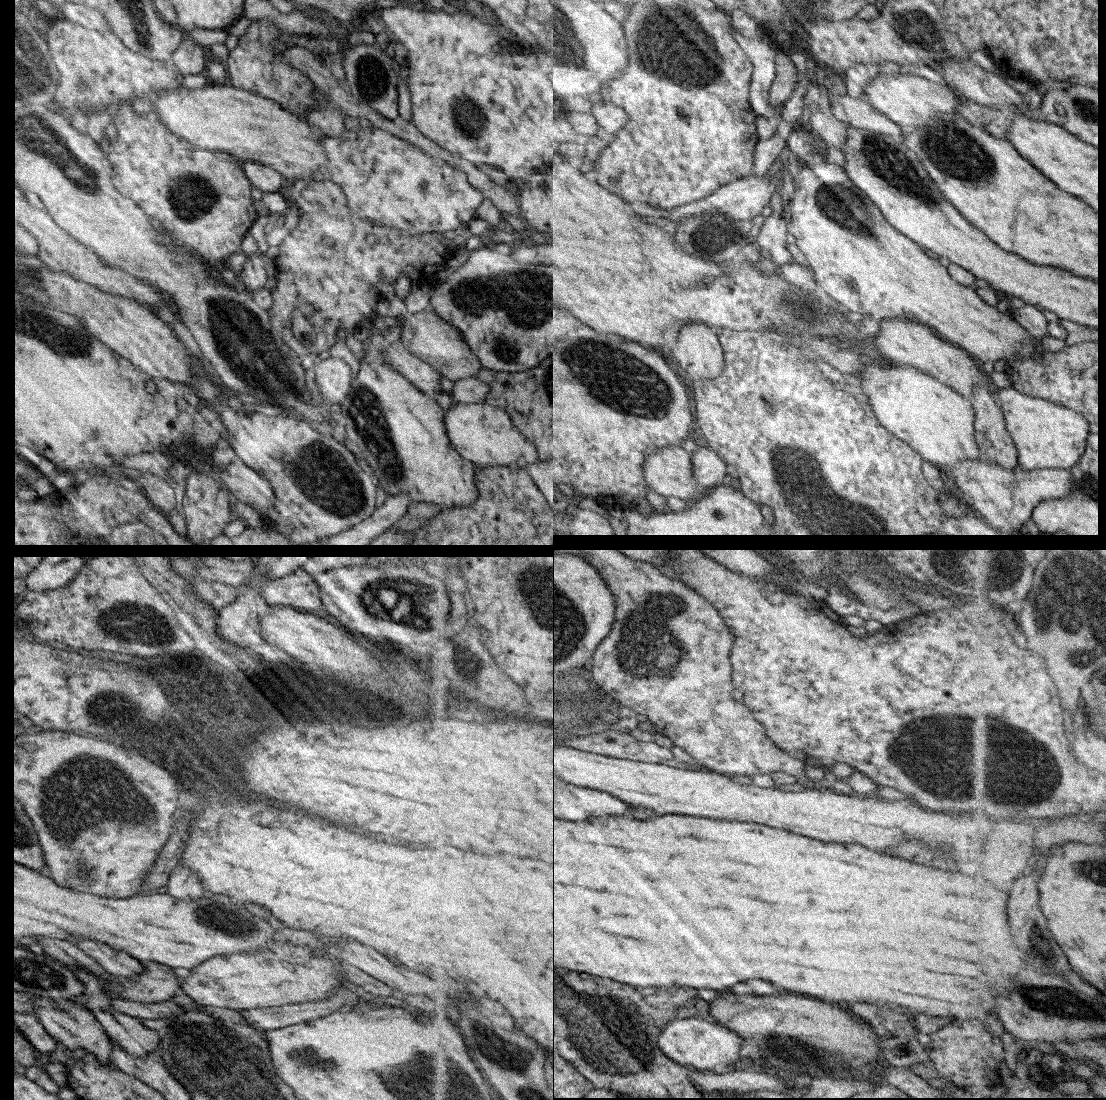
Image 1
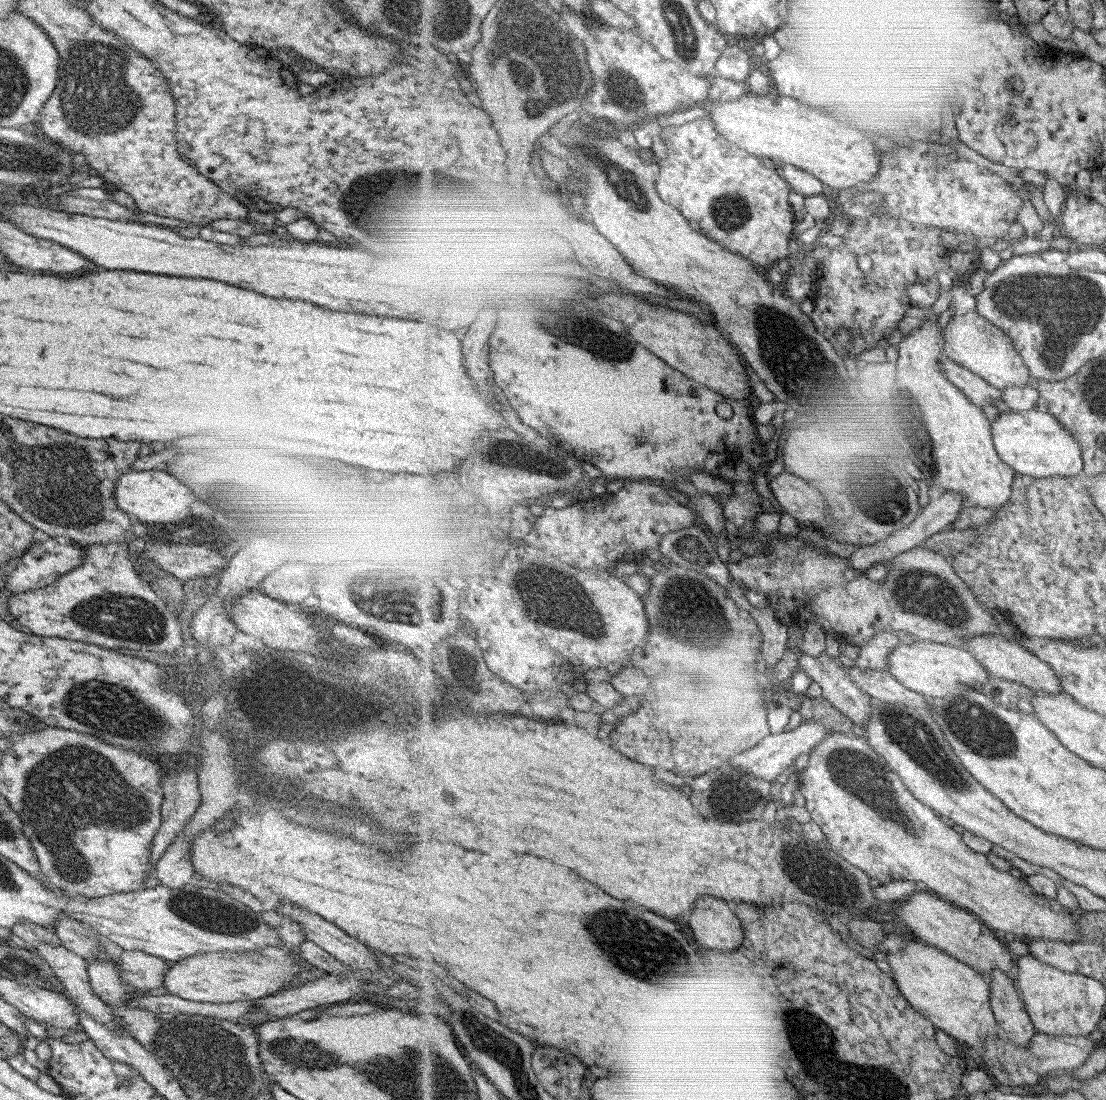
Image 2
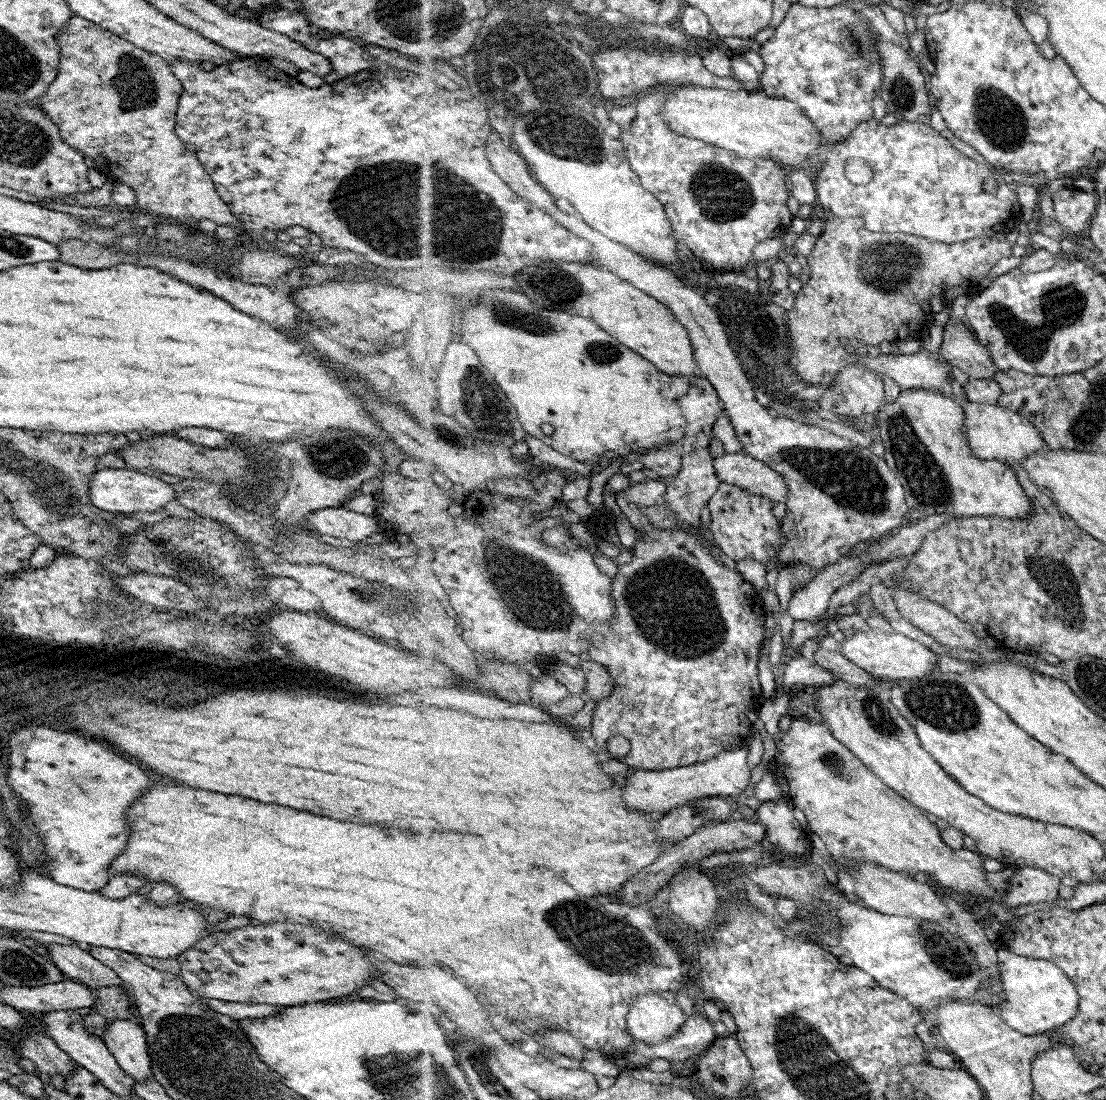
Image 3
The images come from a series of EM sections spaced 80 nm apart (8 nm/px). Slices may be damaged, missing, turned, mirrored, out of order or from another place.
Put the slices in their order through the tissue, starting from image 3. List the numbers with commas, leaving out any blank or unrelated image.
3, 1, 2

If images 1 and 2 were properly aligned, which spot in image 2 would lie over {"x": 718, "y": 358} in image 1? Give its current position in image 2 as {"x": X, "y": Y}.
{"x": 727, "y": 924}

